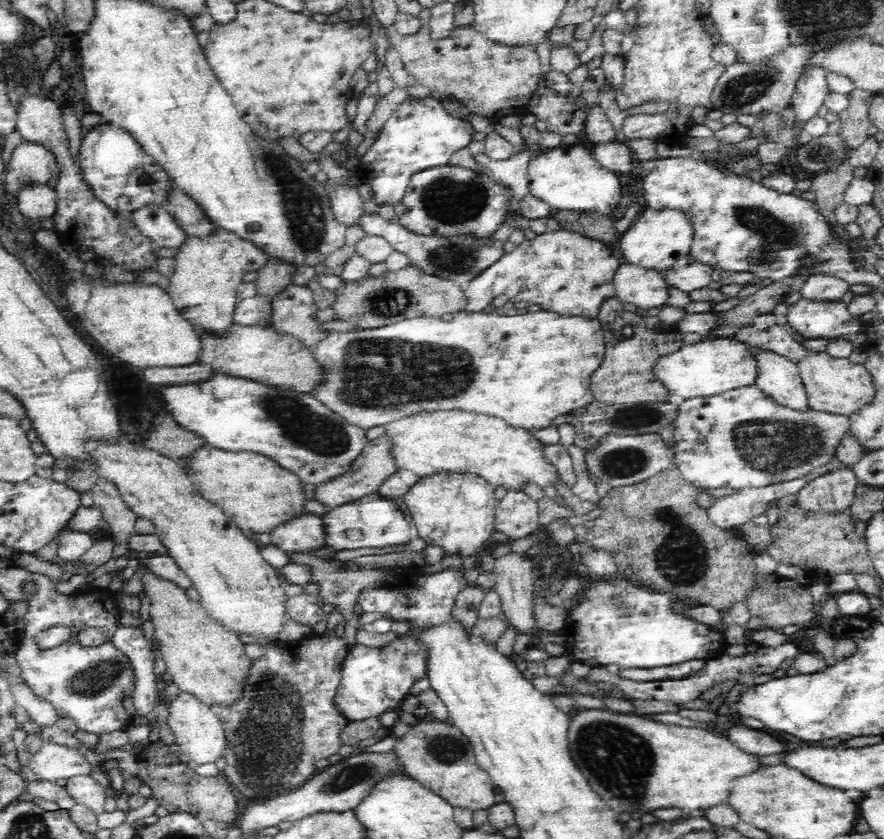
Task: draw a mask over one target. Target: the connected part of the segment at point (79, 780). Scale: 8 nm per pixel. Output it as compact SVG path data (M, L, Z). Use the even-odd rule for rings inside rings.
M90 774L67 779L65 787L75 804L87 806L97 813L104 811L110 790L102 787Z

